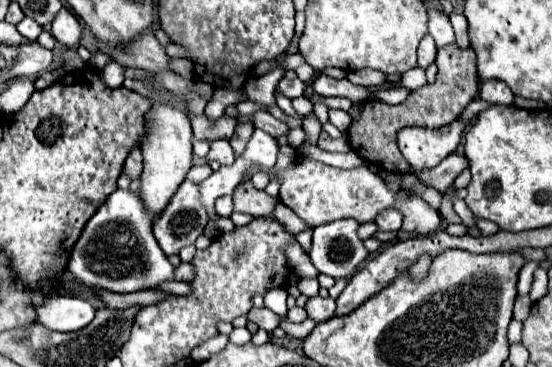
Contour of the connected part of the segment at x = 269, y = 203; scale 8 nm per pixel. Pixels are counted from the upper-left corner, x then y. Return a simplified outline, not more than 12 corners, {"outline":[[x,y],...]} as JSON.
{"outline":[[252,181],[234,191],[234,211],[270,217],[278,197],[260,191]]}

